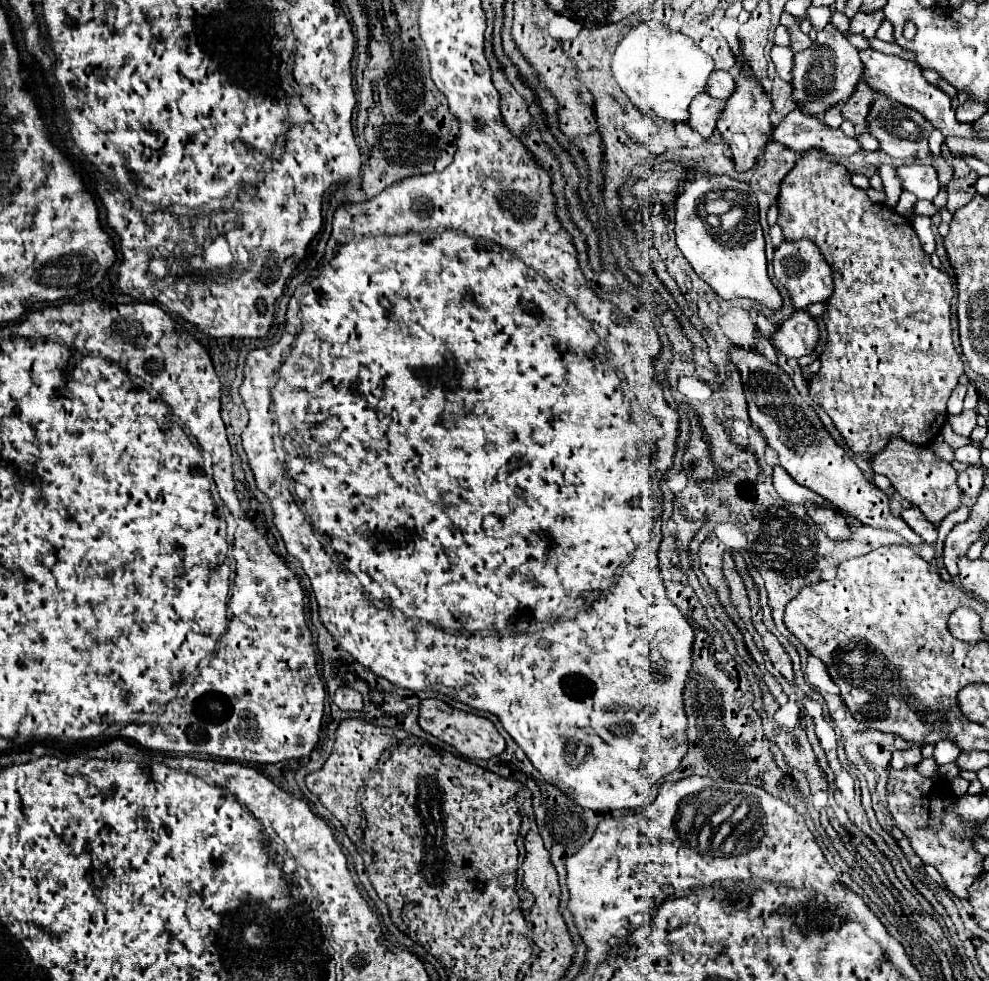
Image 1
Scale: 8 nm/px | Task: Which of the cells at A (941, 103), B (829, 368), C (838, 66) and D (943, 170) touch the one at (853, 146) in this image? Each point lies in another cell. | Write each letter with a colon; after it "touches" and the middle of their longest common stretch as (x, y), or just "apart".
A: apart
B: touches (821, 152)
C: touches (809, 113)
D: apart

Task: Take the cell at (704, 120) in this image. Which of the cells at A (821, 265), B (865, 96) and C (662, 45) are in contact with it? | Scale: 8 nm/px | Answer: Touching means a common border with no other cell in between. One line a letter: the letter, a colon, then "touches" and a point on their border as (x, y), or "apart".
A: apart
B: apart
C: touches (690, 104)

